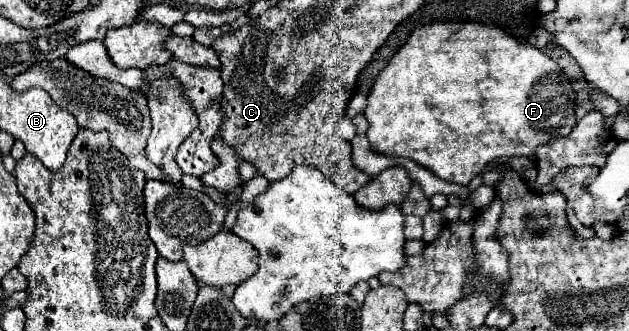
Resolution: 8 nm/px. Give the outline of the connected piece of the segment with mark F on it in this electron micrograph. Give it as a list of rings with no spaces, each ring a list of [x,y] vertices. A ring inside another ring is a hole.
[[[436,22],[436,24],[426,24],[418,30],[414,30],[406,44],[394,54],[394,58],[390,60],[390,64],[378,74],[374,88],[368,94],[368,104],[364,110],[366,120],[370,122],[370,128],[366,132],[372,150],[376,154],[384,154],[384,156],[396,156],[396,158],[410,158],[416,164],[424,166],[426,170],[430,170],[434,176],[446,180],[446,182],[454,182],[454,184],[462,184],[466,186],[476,174],[480,174],[484,170],[484,166],[492,160],[498,158],[510,158],[510,156],[534,156],[538,146],[544,146],[550,138],[556,136],[566,136],[574,124],[576,124],[576,116],[574,116],[574,92],[572,92],[572,84],[568,82],[568,78],[564,76],[564,72],[558,68],[558,64],[548,58],[546,54],[542,54],[538,48],[520,42],[518,38],[510,36],[504,28],[494,26],[494,24],[476,24],[476,22]]]

